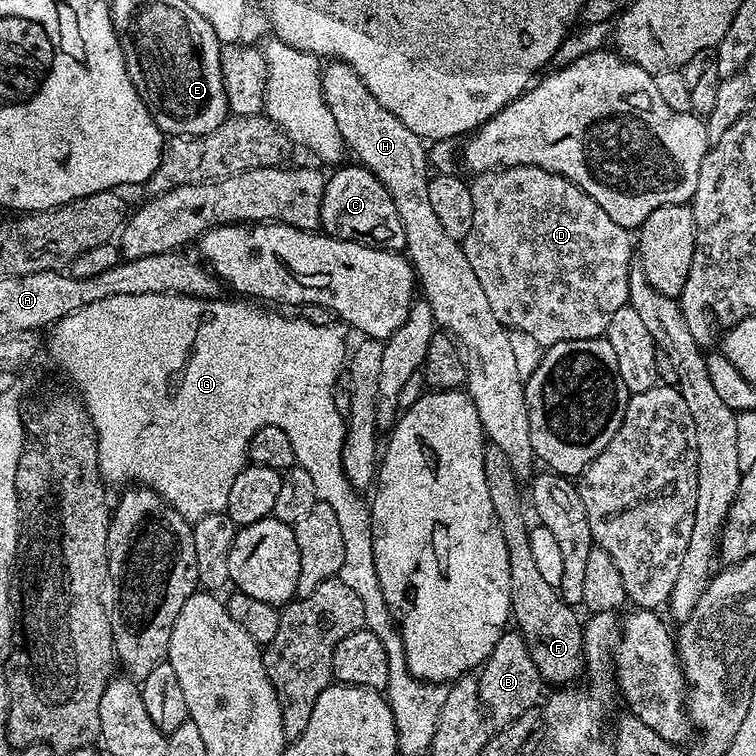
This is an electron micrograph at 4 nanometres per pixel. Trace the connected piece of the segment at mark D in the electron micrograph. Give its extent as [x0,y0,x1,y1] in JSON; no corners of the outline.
[462,164,634,346]

